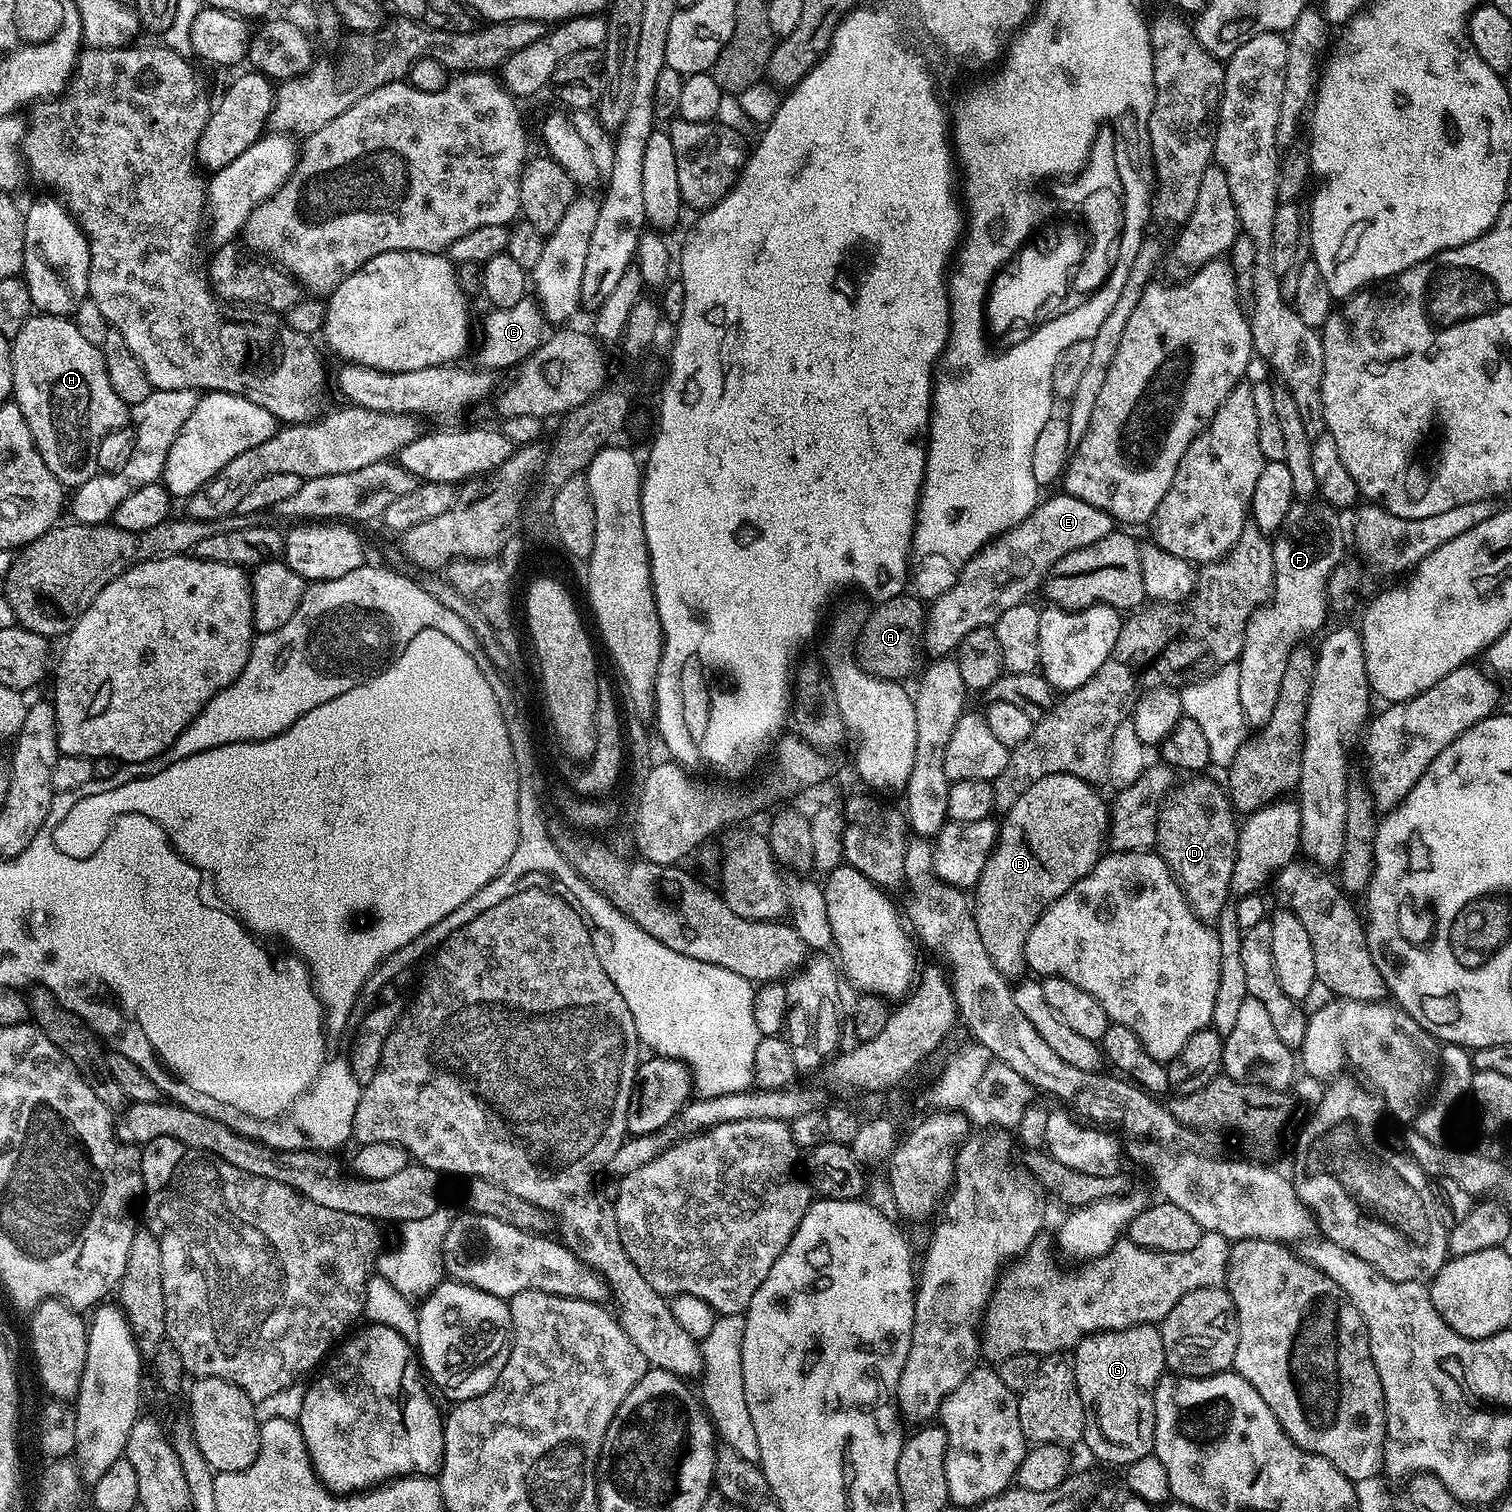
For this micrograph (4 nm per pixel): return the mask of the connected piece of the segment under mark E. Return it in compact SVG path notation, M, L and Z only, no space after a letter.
M1059 494L1060 496L1052 496L1048 501L1045 499L1039 503L1035 510L1027 516L1018 526L1014 526L1008 532L1004 532L997 540L993 540L991 544L982 549L976 556L972 556L967 560L964 565L959 569L959 576L957 582L952 586L951 590L942 594L937 600L931 601L930 611L926 616L926 648L929 648L933 653L931 654L936 658L944 658L949 654L955 653L956 647L962 642L962 638L966 638L966 634L970 634L970 630L978 630L979 628L986 628L995 625L998 618L1002 618L1002 614L1006 614L1006 610L1010 610L1010 606L1018 606L1025 603L1029 599L1028 596L1032 591L1039 589L1044 581L1048 578L1048 573L1051 572L1054 562L1058 562L1066 554L1070 554L1074 550L1082 550L1082 546L1090 546L1090 542L1098 542L1098 538L1106 538L1106 534L1114 531L1114 521L1110 514L1106 514L1102 510L1098 510L1094 506L1090 506L1090 502L1082 502L1082 498L1074 498L1067 494Z

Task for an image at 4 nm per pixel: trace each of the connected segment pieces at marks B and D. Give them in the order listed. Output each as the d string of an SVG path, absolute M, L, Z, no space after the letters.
M1065 772L1038 778L999 821L996 847L974 889L974 927L990 962L1007 978L1025 975L1024 943L1036 919L1105 855L1110 808L1084 779Z
M1204 778L1189 779L1192 781L1184 789L1181 787L1161 808L1160 821L1156 827L1155 851L1160 853L1176 877L1182 895L1196 919L1216 922L1225 911L1224 903L1230 897L1238 824L1232 821L1234 809L1225 789L1221 785L1219 788L1212 780L1200 779Z

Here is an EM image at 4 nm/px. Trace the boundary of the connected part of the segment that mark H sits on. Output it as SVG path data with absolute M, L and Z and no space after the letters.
M43 314L29 316L28 321L22 326L22 330L18 330L18 334L11 337L10 343L12 346L12 396L14 397L14 403L22 410L22 418L26 422L26 426L30 426L30 434L34 434L38 454L42 454L42 462L46 462L46 466L50 466L50 474L54 474L54 478L58 478L60 483L65 486L75 486L86 482L91 476L97 475L98 467L96 468L96 463L100 460L100 447L103 446L104 439L115 428L122 427L124 423L129 423L130 420L129 405L124 404L122 398L118 398L118 394L114 394L114 386L110 386L103 351L97 345L86 342L86 338L82 338L82 334L78 334L78 326L71 319Z

